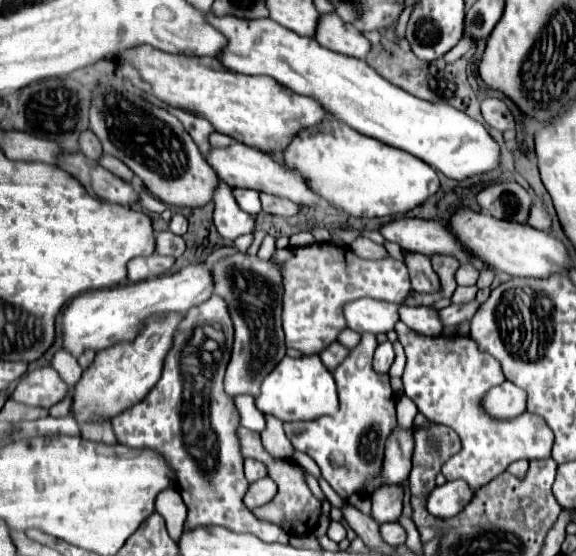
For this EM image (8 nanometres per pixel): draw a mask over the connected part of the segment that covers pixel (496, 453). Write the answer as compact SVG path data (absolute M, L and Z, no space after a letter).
M403 322L395 324L395 332L407 354L403 374L405 396L417 404L419 412L425 414L427 420L453 428L461 438L463 450L441 466L441 474L447 480L463 478L471 490L477 492L515 460L551 458L553 432L541 416L521 414L513 420L499 420L483 410L481 398L487 390L505 382L505 376L499 362L493 356L479 352L469 336L419 336Z

